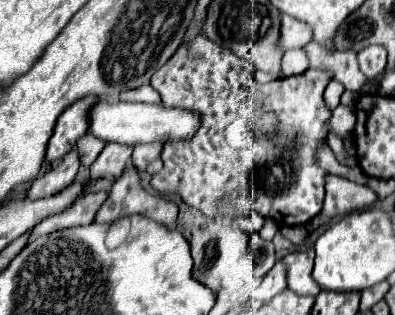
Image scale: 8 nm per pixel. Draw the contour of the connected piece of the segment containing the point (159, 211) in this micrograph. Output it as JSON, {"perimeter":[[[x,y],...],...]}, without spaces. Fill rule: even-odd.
{"perimeter":[[[126,168],[124,176],[118,178],[116,184],[110,188],[108,198],[102,204],[102,210],[96,212],[94,222],[114,222],[130,214],[142,214],[168,228],[174,228],[178,206],[168,198],[162,200],[162,196],[148,194],[140,186],[138,172],[134,168]]]}

